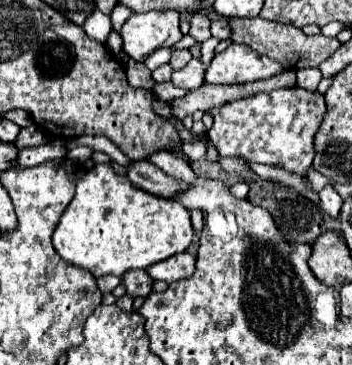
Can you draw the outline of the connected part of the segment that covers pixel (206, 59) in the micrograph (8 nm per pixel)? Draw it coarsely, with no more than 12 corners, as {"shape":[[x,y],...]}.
{"shape":[[211,37],[201,45],[203,69],[215,55],[219,39]]}

